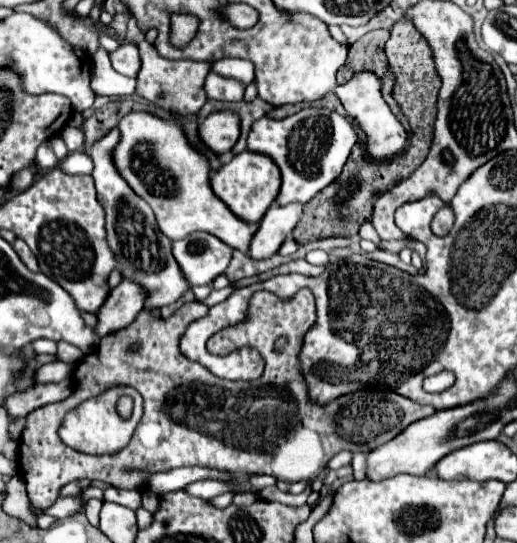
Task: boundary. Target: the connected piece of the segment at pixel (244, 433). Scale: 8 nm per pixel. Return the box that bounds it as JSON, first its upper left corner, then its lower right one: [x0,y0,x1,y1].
[19,289,437,513]

